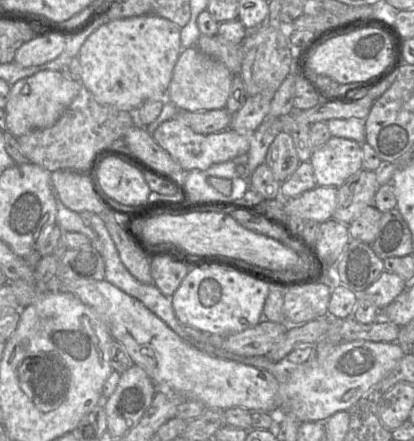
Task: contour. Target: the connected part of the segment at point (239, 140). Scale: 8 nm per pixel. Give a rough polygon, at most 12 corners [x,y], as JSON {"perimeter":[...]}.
{"perimeter":[[177,118],[152,133],[185,172],[206,170],[250,148],[230,128],[198,134]]}

